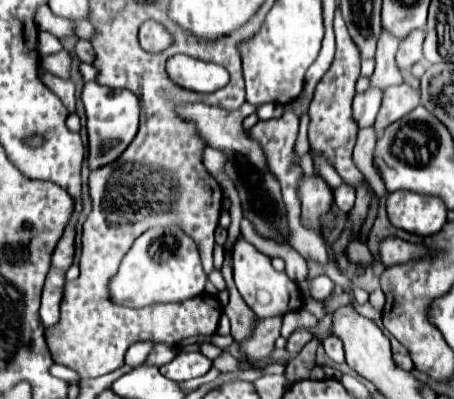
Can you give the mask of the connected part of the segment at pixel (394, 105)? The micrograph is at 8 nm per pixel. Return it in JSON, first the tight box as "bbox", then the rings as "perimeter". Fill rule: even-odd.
{"bbox":[374,84,420,136],"perimeter":[[[400,84],[400,86],[388,88],[384,92],[382,106],[380,106],[380,112],[378,112],[376,122],[374,122],[376,134],[382,136],[382,132],[390,124],[394,124],[394,120],[400,120],[410,110],[414,110],[418,104],[420,104],[420,94],[416,90],[412,90],[408,84]]]}

